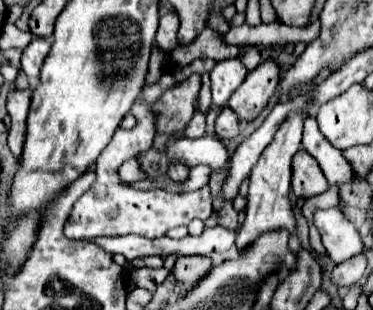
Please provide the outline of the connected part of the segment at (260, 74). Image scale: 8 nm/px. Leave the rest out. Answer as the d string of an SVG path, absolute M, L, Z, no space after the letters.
M268 58L256 70L248 72L248 78L240 84L236 94L228 100L228 106L236 112L236 116L244 122L256 120L256 116L266 108L270 96L276 90L280 80L278 64Z

